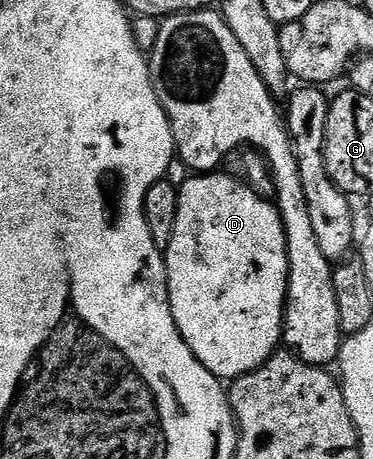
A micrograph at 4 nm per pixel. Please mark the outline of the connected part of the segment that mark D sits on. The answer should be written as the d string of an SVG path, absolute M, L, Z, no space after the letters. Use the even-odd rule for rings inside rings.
M197 173L188 178L177 193L179 197L179 213L175 213L175 233L171 233L169 246L164 248L165 268L169 282L169 300L171 313L175 317L175 325L187 341L191 353L215 378L232 381L240 375L258 371L268 359L277 354L283 343L285 325L285 298L289 288L289 262L287 261L287 237L281 214L268 198L257 195L246 183L233 178L228 173Z

